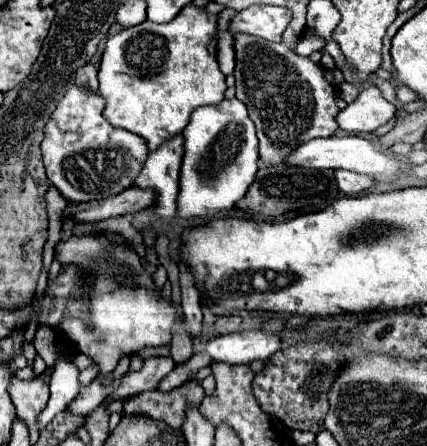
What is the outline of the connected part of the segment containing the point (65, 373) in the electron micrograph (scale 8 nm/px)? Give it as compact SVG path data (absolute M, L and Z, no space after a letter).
M57 349L57 363L51 375L51 399L39 415L39 427L45 427L79 395L79 369L69 361L67 351Z

